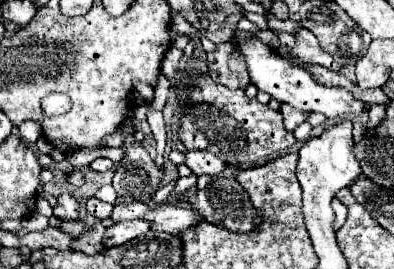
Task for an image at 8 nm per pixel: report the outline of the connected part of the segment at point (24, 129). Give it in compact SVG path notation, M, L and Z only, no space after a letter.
M26 120L26 122L22 122L22 124L18 126L18 132L20 132L20 136L22 136L26 142L34 144L34 142L42 136L42 126L40 126L40 122Z

